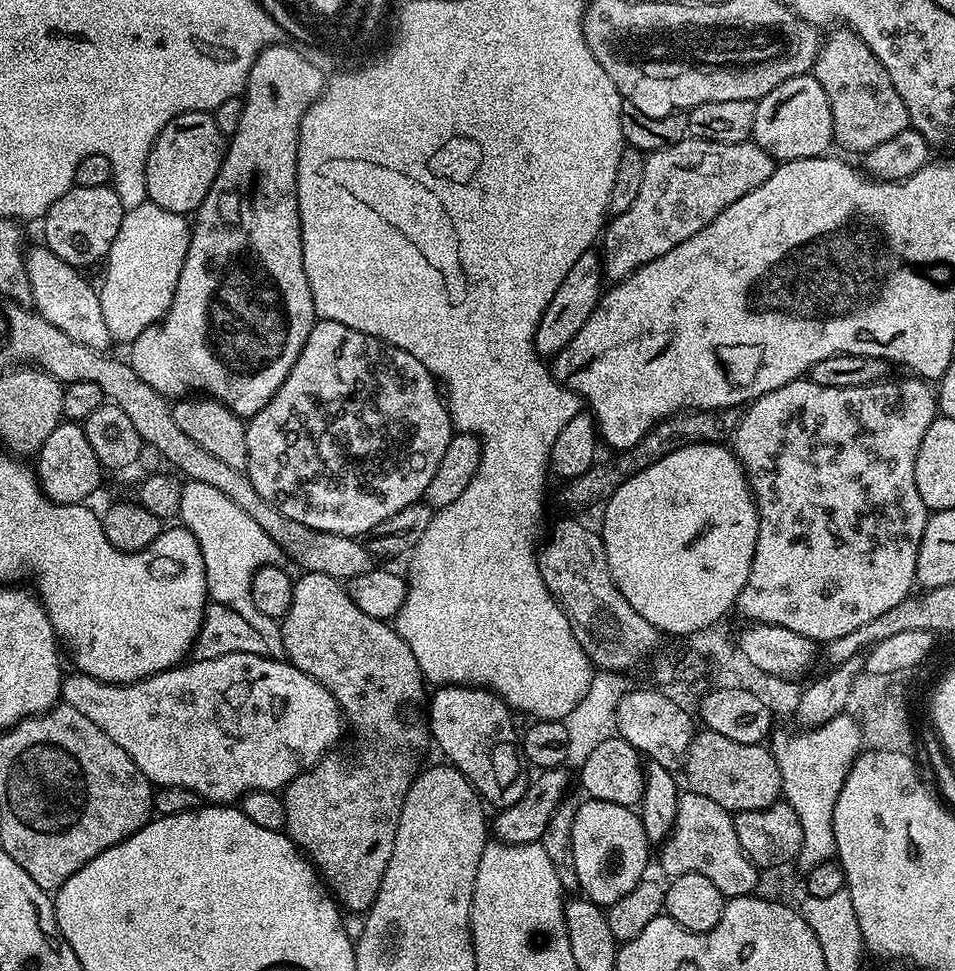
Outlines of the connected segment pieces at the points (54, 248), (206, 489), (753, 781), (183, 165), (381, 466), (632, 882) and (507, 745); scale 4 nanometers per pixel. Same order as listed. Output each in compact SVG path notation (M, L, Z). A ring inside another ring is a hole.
M86 186L85 188L72 187L42 218L44 224L43 243L62 262L72 268L88 270L91 264L96 264L105 259L118 234L118 226L122 226L122 218L126 205L120 201L120 195L115 187Z
M188 480L181 485L178 518L181 525L194 534L199 544L209 599L234 610L250 624L261 637L266 654L272 660L285 659L281 623L267 619L254 606L249 590L253 576L260 568L281 559L282 553L277 544L236 502L231 502L226 494L222 494L214 486L197 480Z
M700 730L692 737L692 745L688 751L688 759L684 762L683 771L688 771L687 787L693 792L710 798L710 802L718 802L728 812L733 814L746 810L762 810L771 808L782 796L782 774L776 765L776 757L763 743L743 744L733 742L731 738L722 738L722 734Z
M183 112L161 130L146 162L148 200L183 216L195 213L206 198L224 161L226 137L218 130L212 112Z
M317 319L313 324L310 334L306 338L306 342L302 346L302 350L298 354L298 358L294 362L294 366L290 370L290 374L286 378L286 382L282 382L282 386L274 394L274 398L270 398L270 402L266 402L266 406L262 406L262 410L258 410L258 414L254 414L246 424L246 454L248 455L247 473L250 482L254 482L254 490L258 490L258 494L262 494L262 498L266 498L266 502L270 502L282 514L286 514L286 518L294 518L294 522L302 522L302 526L313 528L319 532L329 532L335 536L350 536L353 538L367 537L374 526L378 526L382 522L386 522L386 518L390 518L394 514L398 514L402 510L406 510L406 506L417 503L427 493L430 482L434 478L434 474L438 470L438 466L442 462L442 458L446 454L448 448L454 444L454 429L452 420L448 417L447 403L442 399L441 389L438 387L437 381L434 379L433 373L426 370L426 366L422 366L422 362L418 362L418 358L414 358L414 354L406 354L406 350L395 348L392 344L387 344L378 336L370 334L362 334L358 330L350 330L350 326L342 326L342 322L330 322L329 320Z
M585 799L574 818L572 841L574 842L574 870L578 874L580 892L595 904L607 906L618 902L618 898L630 894L630 890L634 890L634 886L638 886L640 881L645 879L647 872L644 871L648 868L650 841L644 832L644 823L629 805Z
M440 686L435 689L432 696L432 709L428 716L432 719L430 723L430 736L442 751L445 752L447 763L456 768L473 788L480 794L481 800L489 805L493 804L493 809L509 808L526 794L530 783L530 776L524 773L526 769L525 761L522 759L518 749L522 740L518 735L518 728L512 725L513 709L508 707L508 703L495 692L488 688L473 688L471 686Z

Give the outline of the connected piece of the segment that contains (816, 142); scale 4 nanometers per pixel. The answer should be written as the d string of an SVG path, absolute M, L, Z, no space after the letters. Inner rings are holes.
M805 74L795 76L770 90L762 99L756 101L756 113L754 114L754 130L751 139L766 154L770 154L773 160L783 162L786 160L801 160L811 156L822 156L833 147L832 139L832 115L830 114L830 102L826 98L826 90L816 81L815 75Z

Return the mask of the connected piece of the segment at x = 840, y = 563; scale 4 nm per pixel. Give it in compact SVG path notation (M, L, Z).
M807 378L792 380L786 386L751 401L747 409L749 412L745 411L741 415L734 435L734 451L740 465L744 467L744 474L752 488L756 509L760 515L758 542L754 550L750 578L746 578L746 586L736 599L735 611L741 612L746 618L745 621L777 624L786 630L794 630L794 634L802 634L808 640L827 642L834 638L842 638L842 634L850 634L850 630L858 630L858 626L866 626L866 622L878 618L878 614L886 614L886 610L898 606L898 602L913 595L918 546L930 515L930 510L922 502L922 494L918 494L918 486L914 482L914 466L918 450L922 446L922 438L926 438L926 430L930 430L930 426L936 421L938 396L933 389L932 392L928 389L931 387L923 379L892 379L885 378L875 384L849 388L818 386Z

